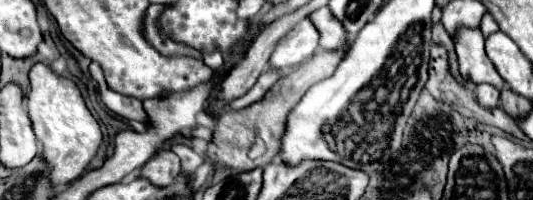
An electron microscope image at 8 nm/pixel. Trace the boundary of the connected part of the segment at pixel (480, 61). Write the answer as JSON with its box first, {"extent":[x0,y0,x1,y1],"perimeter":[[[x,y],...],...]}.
{"extent":[455,29,505,91],"perimeter":[[[459,29],[455,37],[455,51],[459,57],[459,71],[465,81],[475,85],[489,83],[499,91],[505,87],[505,81],[485,55],[485,39],[479,29]]]}

